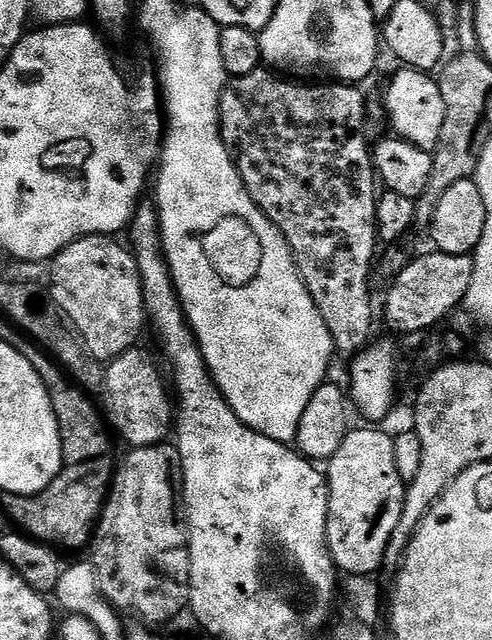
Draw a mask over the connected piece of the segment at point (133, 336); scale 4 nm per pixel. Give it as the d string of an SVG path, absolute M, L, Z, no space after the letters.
M80 236L53 257L49 280L53 283L51 295L65 313L70 325L75 329L85 349L96 360L108 362L119 354L138 347L141 331L147 328L145 310L145 287L141 285L141 271L137 259L128 247L120 244L113 236Z

